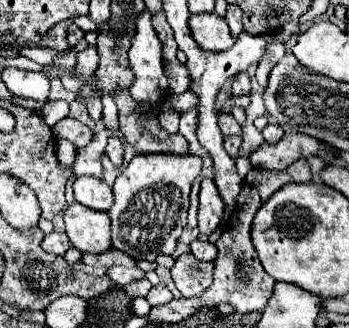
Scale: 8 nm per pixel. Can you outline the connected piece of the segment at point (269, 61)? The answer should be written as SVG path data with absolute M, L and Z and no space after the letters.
M270 43L270 45L268 45L268 49L266 49L266 53L264 53L264 57L260 59L258 69L256 69L256 79L258 79L258 83L260 83L262 87L268 85L270 69L272 69L284 55L286 55L284 45L278 45L278 43L274 43L274 45Z

